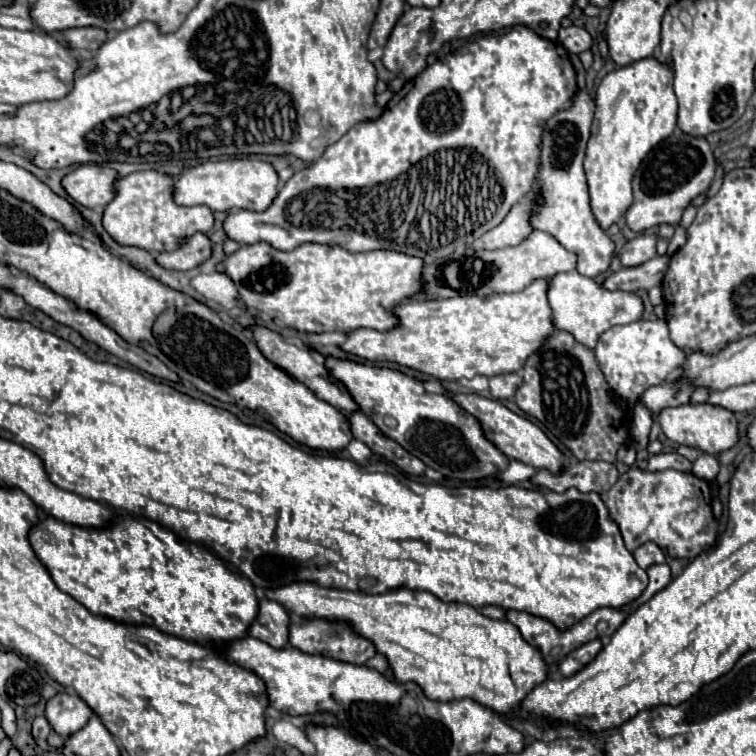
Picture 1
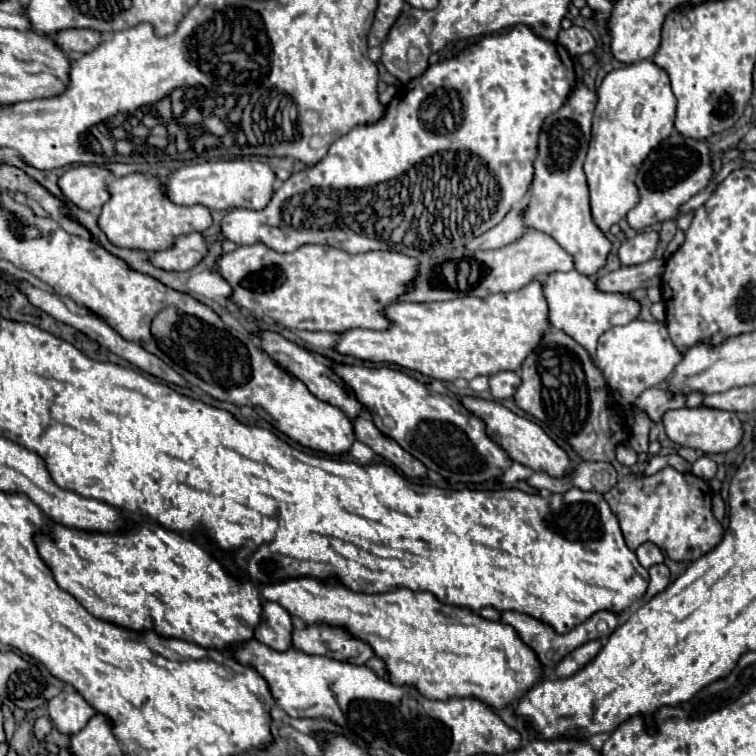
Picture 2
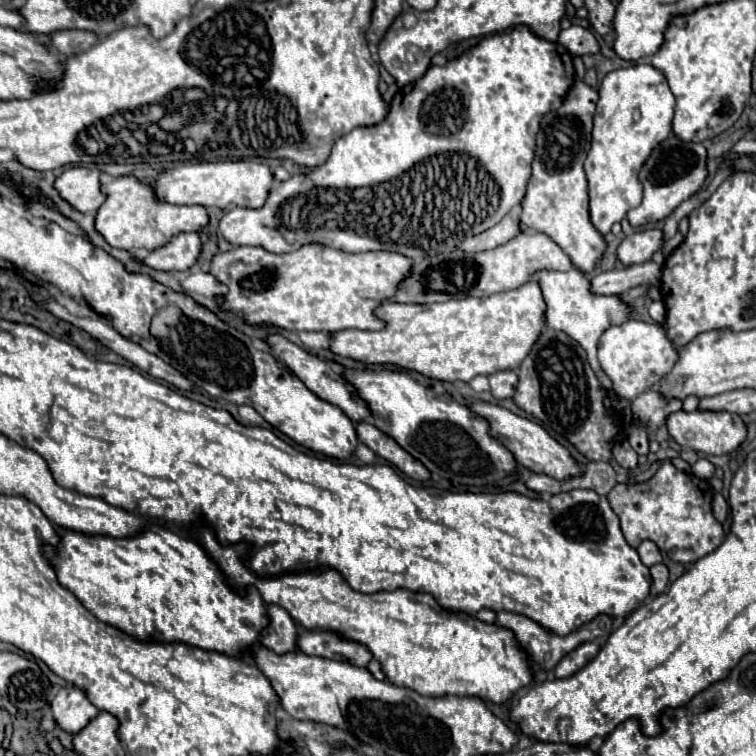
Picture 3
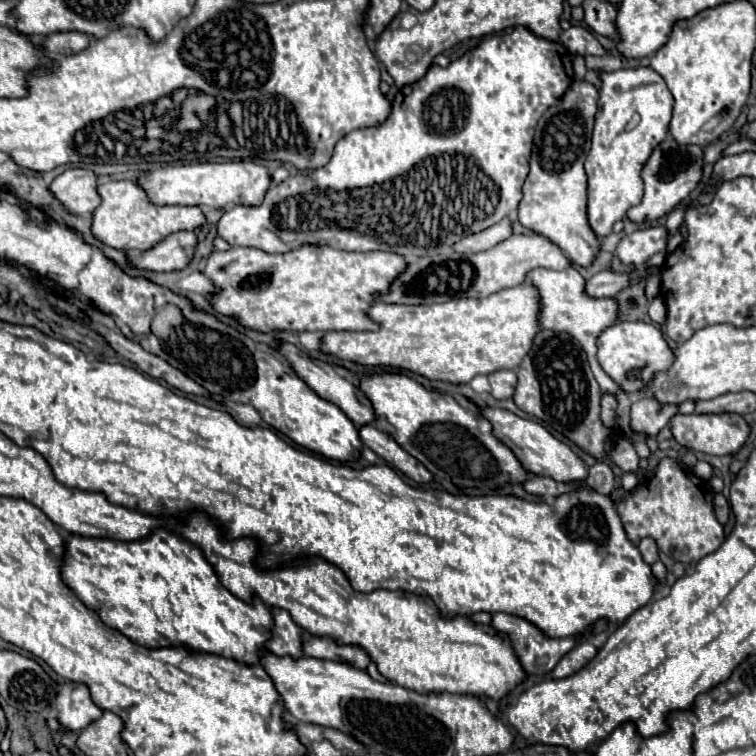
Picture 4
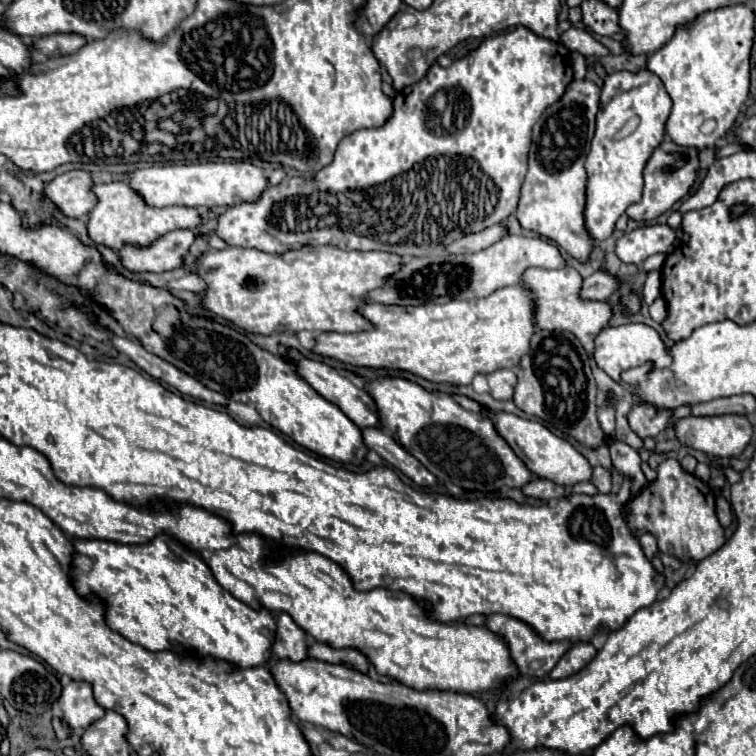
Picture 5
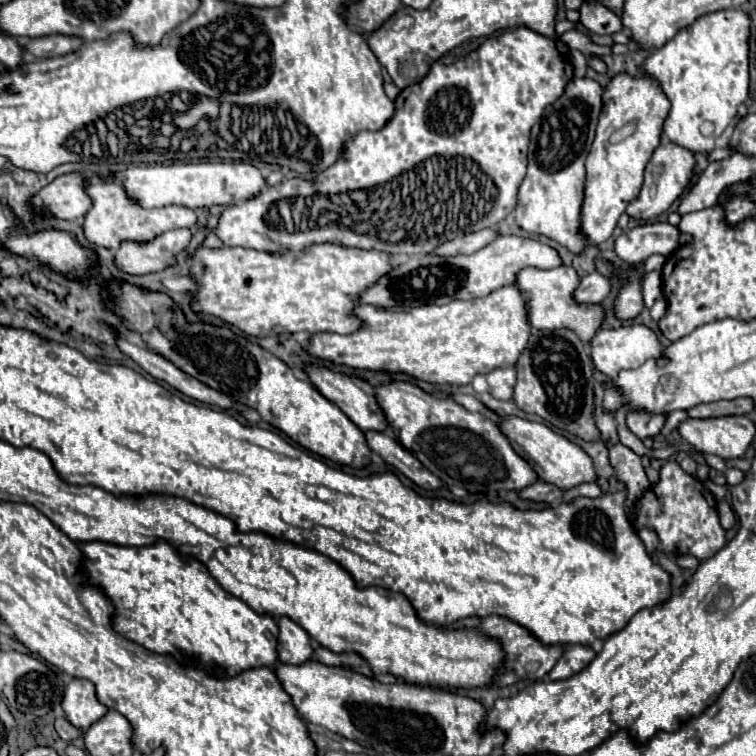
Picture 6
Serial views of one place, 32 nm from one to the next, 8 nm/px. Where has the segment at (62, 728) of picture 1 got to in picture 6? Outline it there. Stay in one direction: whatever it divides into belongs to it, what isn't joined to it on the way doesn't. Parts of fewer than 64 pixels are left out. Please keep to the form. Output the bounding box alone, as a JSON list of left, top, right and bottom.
[62,678,108,730]

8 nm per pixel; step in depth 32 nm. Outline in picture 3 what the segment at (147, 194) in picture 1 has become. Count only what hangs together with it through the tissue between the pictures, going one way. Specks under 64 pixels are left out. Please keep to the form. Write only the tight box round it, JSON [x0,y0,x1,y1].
[96,163,210,254]

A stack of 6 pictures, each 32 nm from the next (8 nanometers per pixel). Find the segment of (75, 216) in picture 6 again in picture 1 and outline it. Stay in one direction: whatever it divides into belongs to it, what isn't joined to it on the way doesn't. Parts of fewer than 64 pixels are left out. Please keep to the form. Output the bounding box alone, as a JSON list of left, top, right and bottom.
[62,164,116,208]

